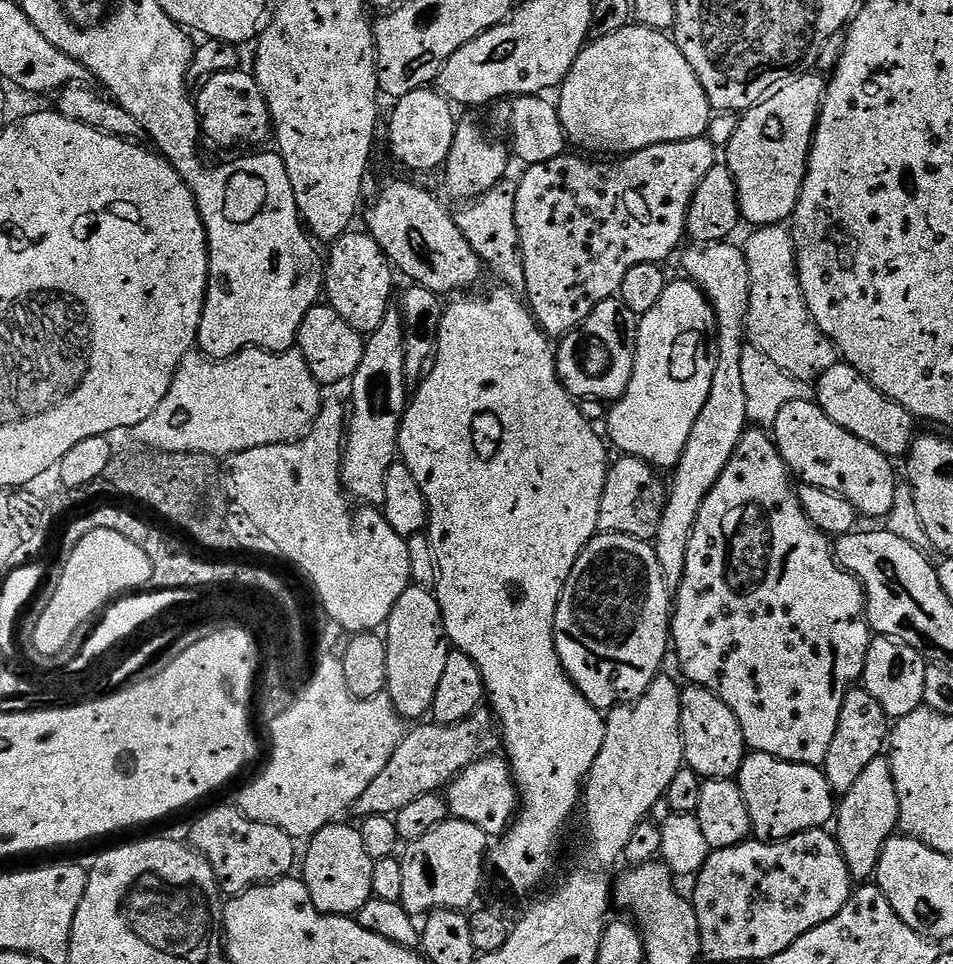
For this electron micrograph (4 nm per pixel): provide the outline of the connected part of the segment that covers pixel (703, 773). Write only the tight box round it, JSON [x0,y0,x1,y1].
[680,684,746,780]

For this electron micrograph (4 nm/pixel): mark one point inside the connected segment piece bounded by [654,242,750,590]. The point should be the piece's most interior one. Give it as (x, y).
(721, 271)

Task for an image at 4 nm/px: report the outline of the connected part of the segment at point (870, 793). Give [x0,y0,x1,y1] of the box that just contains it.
[834,754,900,882]

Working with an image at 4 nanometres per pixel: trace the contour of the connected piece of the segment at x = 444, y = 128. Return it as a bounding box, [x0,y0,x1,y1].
[388,87,458,172]

